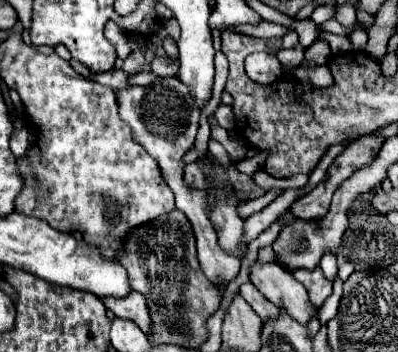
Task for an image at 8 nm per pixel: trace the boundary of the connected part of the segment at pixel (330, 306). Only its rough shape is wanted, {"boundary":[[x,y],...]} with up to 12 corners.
{"boundary":[[335,277],[333,293],[319,309],[321,325],[335,317],[343,296],[343,281]]}

